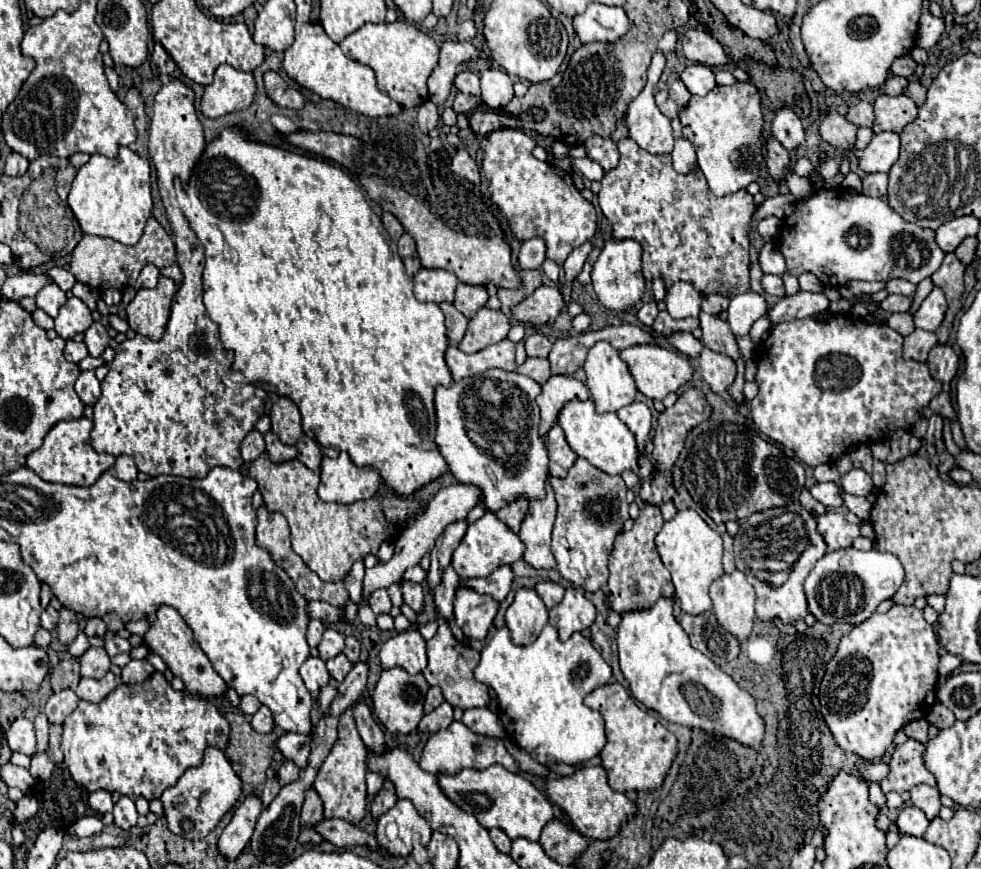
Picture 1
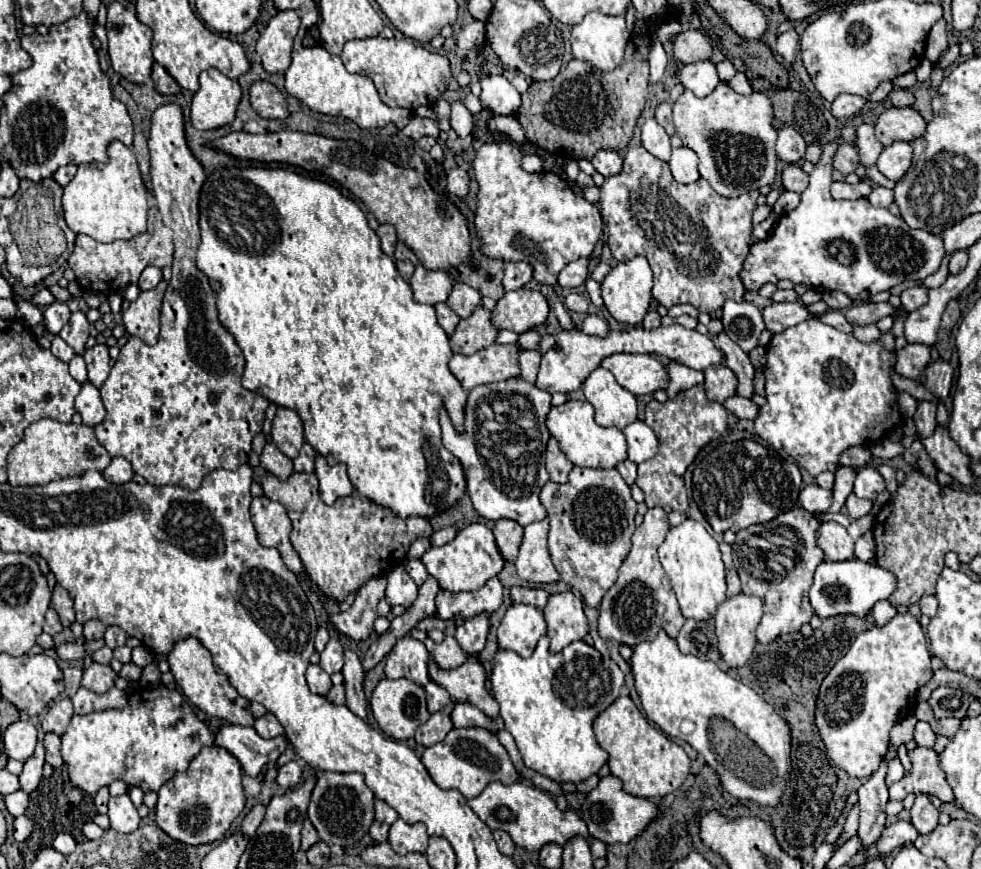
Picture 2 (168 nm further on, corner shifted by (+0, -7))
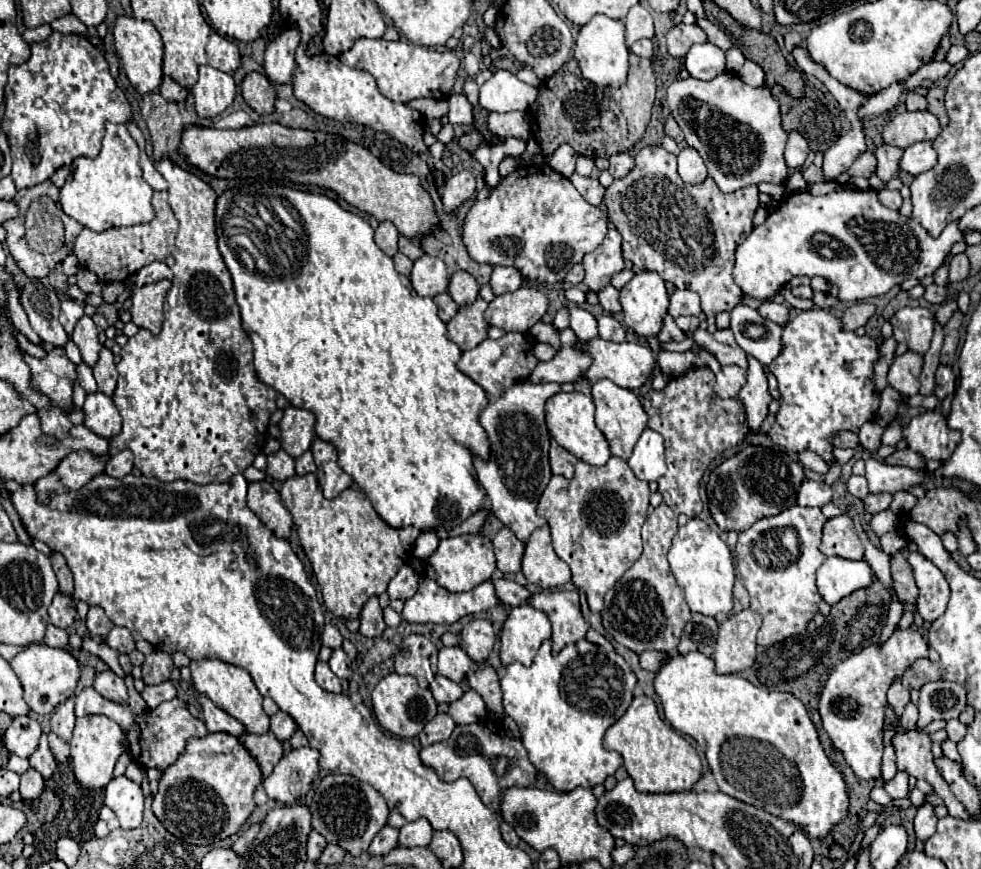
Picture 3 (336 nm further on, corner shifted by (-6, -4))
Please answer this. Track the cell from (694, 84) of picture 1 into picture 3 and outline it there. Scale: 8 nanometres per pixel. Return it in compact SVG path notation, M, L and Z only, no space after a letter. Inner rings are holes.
M711 42L695 44L685 56L685 68L693 78L711 80L725 72L725 52Z

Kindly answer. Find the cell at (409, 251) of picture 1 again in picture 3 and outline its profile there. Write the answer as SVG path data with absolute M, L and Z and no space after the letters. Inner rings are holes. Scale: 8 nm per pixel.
M401 236L401 238L399 238L399 252L403 252L403 254L405 254L407 258L411 258L411 260L417 260L417 258L421 258L421 256L423 256L421 246L419 246L415 240L405 238L405 236Z

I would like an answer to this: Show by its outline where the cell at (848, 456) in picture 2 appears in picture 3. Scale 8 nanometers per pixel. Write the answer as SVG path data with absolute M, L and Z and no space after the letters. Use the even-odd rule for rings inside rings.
M841 432L831 438L831 444L835 448L855 448L859 444L859 438L855 432Z

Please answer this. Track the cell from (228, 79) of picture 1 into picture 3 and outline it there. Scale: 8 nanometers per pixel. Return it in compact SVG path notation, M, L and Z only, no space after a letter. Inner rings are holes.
M199 66L199 80L191 90L197 114L201 118L213 118L233 102L237 86L231 74L213 66Z

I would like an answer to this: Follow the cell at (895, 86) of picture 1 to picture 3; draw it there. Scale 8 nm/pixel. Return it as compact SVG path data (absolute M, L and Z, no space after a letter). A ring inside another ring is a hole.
M907 92L905 106L907 106L907 110L927 110L927 100L925 100L925 96L921 96L917 92Z

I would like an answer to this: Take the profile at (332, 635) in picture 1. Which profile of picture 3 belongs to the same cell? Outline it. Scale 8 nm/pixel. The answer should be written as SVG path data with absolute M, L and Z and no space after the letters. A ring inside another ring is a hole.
M339 648L339 650L333 650L333 656L329 660L329 666L331 670L339 676L339 678L345 678L349 680L353 676L353 666L351 666L351 660L349 656Z

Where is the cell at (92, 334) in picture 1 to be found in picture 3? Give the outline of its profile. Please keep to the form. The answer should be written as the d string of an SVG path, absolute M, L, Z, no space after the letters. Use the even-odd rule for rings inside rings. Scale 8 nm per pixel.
M103 348L99 354L99 360L93 368L93 376L97 380L97 386L103 394L113 396L115 392L115 384L117 384L117 370L115 370L115 360L113 360L113 352Z

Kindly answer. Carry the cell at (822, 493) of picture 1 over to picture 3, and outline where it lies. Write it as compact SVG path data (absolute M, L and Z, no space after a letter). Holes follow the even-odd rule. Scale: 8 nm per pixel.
M805 480L799 488L797 504L799 506L825 506L827 502L831 502L831 496L833 496L833 492L825 482Z

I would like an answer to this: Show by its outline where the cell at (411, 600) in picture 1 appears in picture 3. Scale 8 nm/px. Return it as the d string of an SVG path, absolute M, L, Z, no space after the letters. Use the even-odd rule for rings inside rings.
M405 564L399 568L397 576L391 578L389 586L387 586L387 594L391 600L409 600L415 590L417 590L417 582L419 582L419 576Z

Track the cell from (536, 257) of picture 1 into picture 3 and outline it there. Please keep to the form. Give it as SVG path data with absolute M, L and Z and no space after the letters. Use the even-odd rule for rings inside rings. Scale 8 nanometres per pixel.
M497 266L491 274L491 280L489 280L489 286L493 290L495 296L501 296L505 292L513 292L521 286L521 274L519 270L515 268L505 268L505 266Z

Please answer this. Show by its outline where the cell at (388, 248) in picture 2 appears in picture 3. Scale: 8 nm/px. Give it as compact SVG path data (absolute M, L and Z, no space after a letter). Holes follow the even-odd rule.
M381 222L379 228L375 230L375 244L387 256L395 256L397 254L397 238L399 238L399 232L391 222Z

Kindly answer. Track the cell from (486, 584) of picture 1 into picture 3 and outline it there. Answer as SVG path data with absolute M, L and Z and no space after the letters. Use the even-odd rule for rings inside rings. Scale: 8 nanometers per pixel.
M423 576L419 580L419 590L413 598L409 598L405 602L405 608L403 608L403 618L407 622L431 622L431 624L453 624L457 622L459 618L467 616L467 614L475 614L475 612L483 612L483 610L489 610L491 606L497 606L499 600L495 598L495 588L491 586L491 580L475 586L473 590L469 592L461 592L461 594L453 594L453 592L447 592L445 588L441 588L435 580Z

